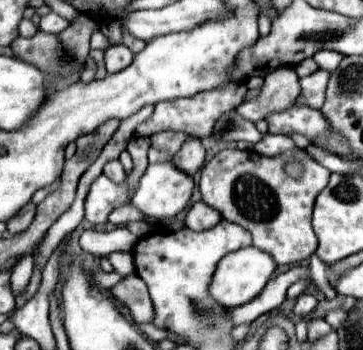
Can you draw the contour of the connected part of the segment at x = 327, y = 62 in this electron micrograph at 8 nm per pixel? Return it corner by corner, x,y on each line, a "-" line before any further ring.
321,50
313,56
313,60
319,64
319,68
333,72
337,68
337,64
343,60
343,56
339,56
339,52
333,52
333,50

